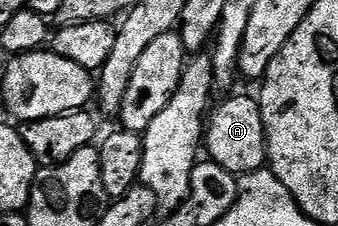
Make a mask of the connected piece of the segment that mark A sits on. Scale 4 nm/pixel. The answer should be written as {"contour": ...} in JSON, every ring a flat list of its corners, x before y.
{"contour":[[230,97,223,105,215,104,204,126,204,149,209,160,231,175,251,173,267,164,266,128,262,106,250,97]]}

